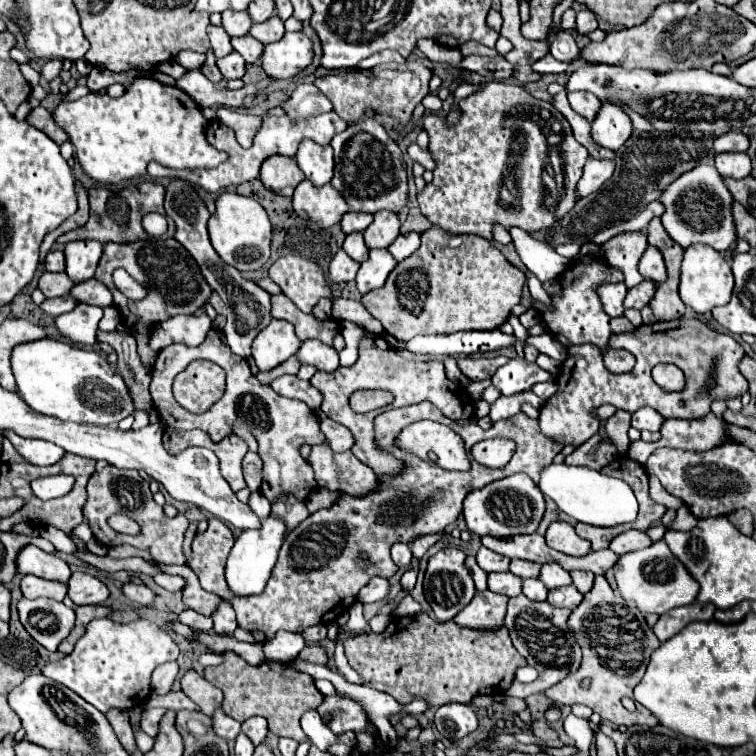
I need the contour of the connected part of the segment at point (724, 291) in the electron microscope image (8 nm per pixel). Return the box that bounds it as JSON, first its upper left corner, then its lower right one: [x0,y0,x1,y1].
[680,245,734,313]

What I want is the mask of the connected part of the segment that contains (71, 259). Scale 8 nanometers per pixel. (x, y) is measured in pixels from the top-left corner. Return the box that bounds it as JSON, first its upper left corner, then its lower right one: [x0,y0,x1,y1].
[64,241,102,283]

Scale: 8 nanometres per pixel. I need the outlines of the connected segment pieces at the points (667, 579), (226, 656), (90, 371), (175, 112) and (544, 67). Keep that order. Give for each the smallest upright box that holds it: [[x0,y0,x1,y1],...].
[[614,541,698,615],[204,651,324,741],[12,339,134,425],[50,77,228,185],[532,55,558,73]]

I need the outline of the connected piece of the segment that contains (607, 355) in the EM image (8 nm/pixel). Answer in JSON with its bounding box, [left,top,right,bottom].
[532,257,636,373]

